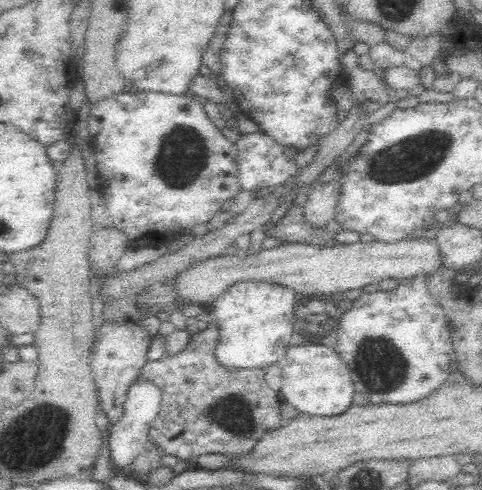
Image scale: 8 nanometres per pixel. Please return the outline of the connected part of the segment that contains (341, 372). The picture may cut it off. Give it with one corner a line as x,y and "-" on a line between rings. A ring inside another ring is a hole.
310,333
299,346
290,345
280,360
282,388
286,402
299,413
310,416
340,416
354,405
355,386
347,364
333,347
325,346

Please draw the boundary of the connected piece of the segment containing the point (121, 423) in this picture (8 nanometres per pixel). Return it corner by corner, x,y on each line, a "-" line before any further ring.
142,372
136,375
125,392
121,415
109,425
106,438
110,458
114,458
118,464
126,464
126,466
133,462
140,451
150,443
150,428
158,416
161,404
160,386

